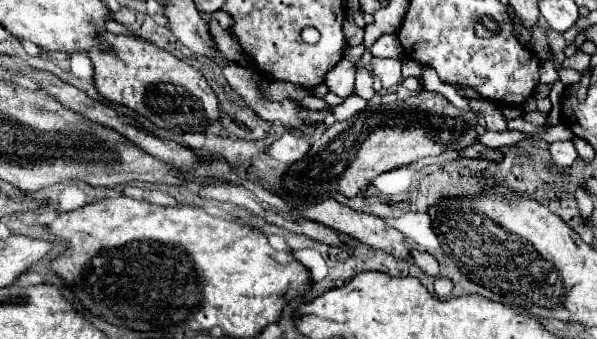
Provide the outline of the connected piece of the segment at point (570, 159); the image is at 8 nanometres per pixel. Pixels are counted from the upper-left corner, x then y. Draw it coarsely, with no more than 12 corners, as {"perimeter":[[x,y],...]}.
{"perimeter":[[572,141],[550,145],[552,161],[558,167],[570,167],[578,159]]}

